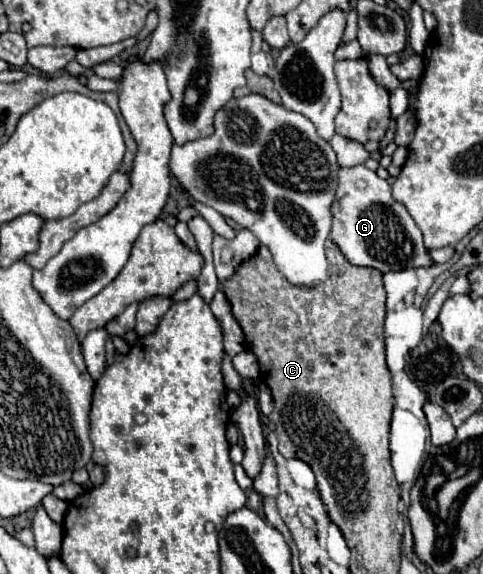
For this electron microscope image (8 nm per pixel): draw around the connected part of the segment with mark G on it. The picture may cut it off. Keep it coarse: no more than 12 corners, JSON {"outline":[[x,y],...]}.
{"outline":[[365,166],[339,170],[331,240],[355,266],[433,264]]}

